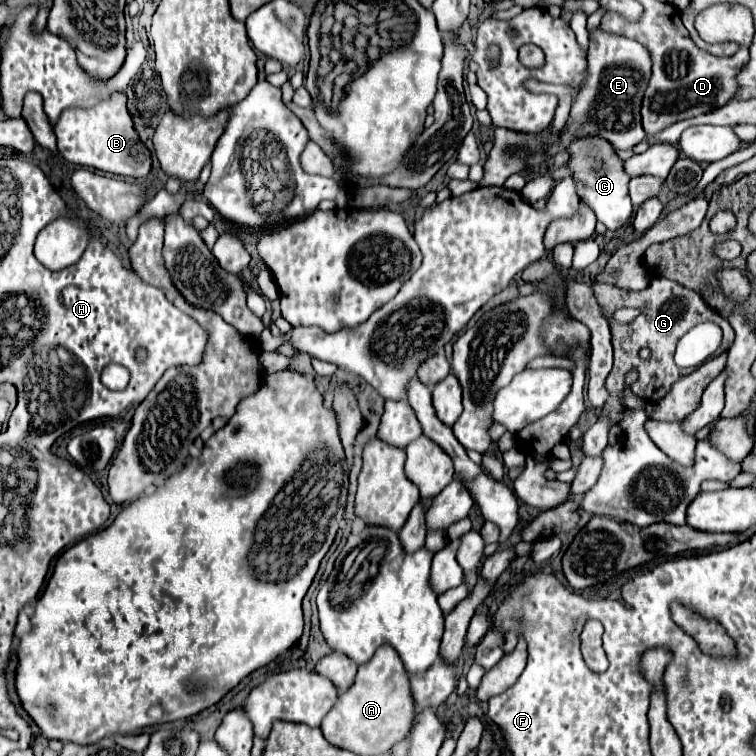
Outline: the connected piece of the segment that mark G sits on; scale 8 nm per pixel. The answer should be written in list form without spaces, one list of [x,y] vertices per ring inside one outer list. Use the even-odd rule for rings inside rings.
[[[654,277],[650,281],[650,285],[642,291],[626,291],[626,289],[618,289],[606,283],[596,283],[592,287],[598,305],[602,307],[604,317],[610,323],[610,331],[612,331],[612,347],[614,347],[614,367],[606,379],[606,391],[612,399],[612,403],[604,403],[600,413],[606,413],[612,421],[612,425],[616,425],[622,417],[622,411],[626,409],[620,399],[624,395],[624,375],[632,369],[638,367],[640,369],[640,379],[636,383],[632,383],[632,393],[644,401],[650,401],[650,405],[658,403],[668,391],[670,387],[684,377],[690,369],[680,369],[674,363],[674,351],[676,351],[676,343],[678,339],[688,333],[688,329],[692,329],[698,323],[704,321],[712,321],[718,327],[722,327],[722,343],[718,347],[718,355],[726,353],[730,349],[730,343],[734,343],[734,329],[730,327],[730,323],[726,319],[722,319],[718,313],[714,313],[710,307],[706,307],[706,303],[702,301],[702,297],[698,297],[694,291],[688,291],[684,287],[680,287],[678,283],[664,279],[664,277]],[[680,291],[680,293],[678,293]],[[620,307],[636,307],[642,309],[642,313],[630,323],[630,325],[620,325],[612,319],[612,311],[620,309]],[[642,347],[650,349],[650,359],[640,359],[638,351]]]

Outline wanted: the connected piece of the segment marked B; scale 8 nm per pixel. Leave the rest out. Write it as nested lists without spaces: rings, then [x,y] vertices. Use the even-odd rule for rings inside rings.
[[[124,93],[112,95],[92,109],[66,109],[54,125],[54,133],[58,137],[58,151],[68,163],[134,179],[144,179],[150,173],[150,151],[134,131]]]

